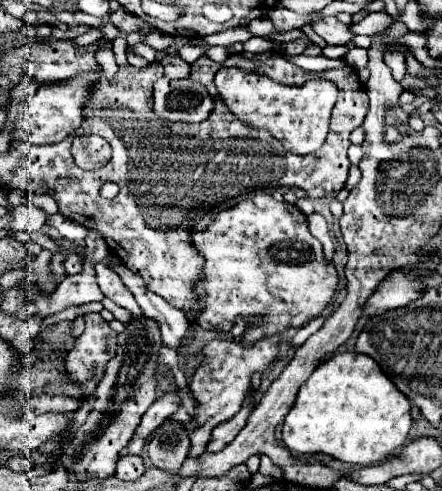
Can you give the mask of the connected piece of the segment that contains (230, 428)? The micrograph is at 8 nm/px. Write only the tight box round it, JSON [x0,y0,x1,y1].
[206,395,254,453]

